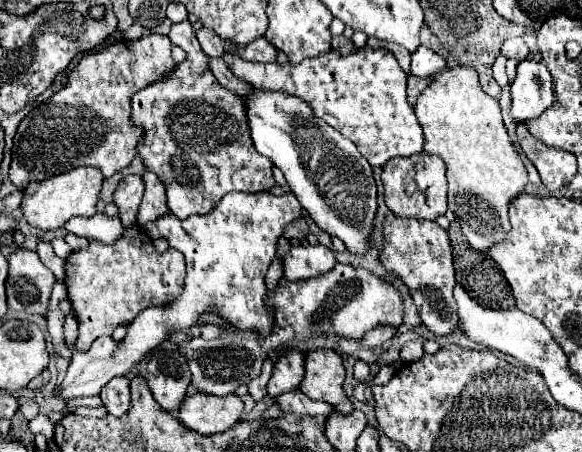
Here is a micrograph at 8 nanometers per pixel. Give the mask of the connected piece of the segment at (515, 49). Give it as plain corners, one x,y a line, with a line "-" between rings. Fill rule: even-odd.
517,37
517,39
507,39
501,53
503,53
507,59
511,59
511,57
515,57
515,59
525,59
525,57
529,55
529,47
527,47
527,43
525,43
521,37

